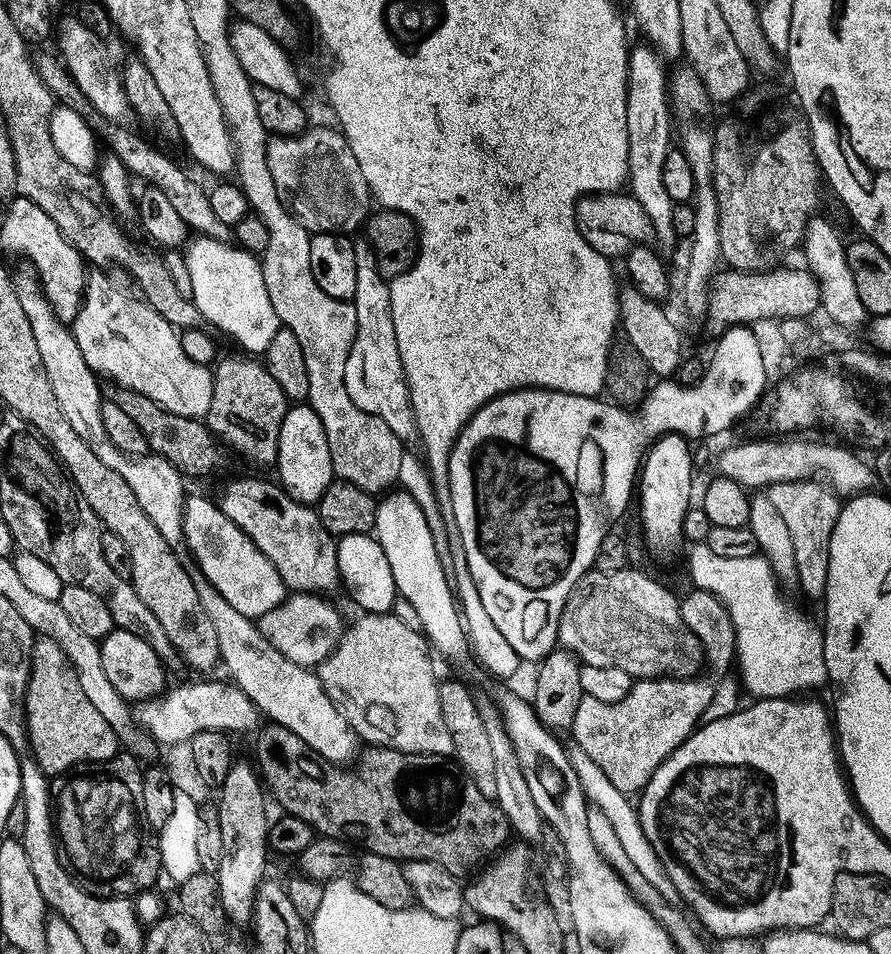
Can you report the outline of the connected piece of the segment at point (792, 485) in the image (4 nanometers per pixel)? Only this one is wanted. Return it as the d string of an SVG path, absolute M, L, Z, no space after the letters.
M815 479L794 480L774 484L767 489L770 501L775 509L782 514L787 529L790 530L791 541L794 542L794 555L797 562L798 584L804 587L804 592L816 602L823 601L828 567L830 566L830 534L834 534L834 522L838 522L838 514L842 500L837 493Z

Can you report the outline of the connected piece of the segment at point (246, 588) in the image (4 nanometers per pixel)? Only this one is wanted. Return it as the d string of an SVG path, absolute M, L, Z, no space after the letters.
M189 495L184 501L184 539L188 544L196 564L200 567L199 575L214 585L218 594L238 614L258 618L258 604L246 602L246 596L256 592L258 588L258 566L262 568L262 550L250 540L247 534L238 528L226 514L222 514L219 503L215 499L207 500L204 496Z

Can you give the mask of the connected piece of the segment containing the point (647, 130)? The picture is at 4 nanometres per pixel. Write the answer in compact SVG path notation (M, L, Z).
M647 43L633 47L628 53L628 97L626 98L626 132L628 134L628 174L630 195L646 210L655 239L664 244L677 243L672 229L672 205L666 185L662 183L662 166L672 144L672 112L670 107L669 73L664 73L665 61Z

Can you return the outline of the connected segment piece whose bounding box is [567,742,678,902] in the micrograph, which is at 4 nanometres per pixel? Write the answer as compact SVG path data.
M572 742L567 745L567 749L570 762L574 766L574 774L578 774L578 782L582 786L585 797L594 805L595 811L606 814L610 826L614 826L614 834L617 835L618 842L622 842L622 850L626 850L626 858L630 858L630 862L638 866L640 873L663 894L665 900L675 901L678 895L674 882L670 882L670 874L666 874L658 854L654 854L654 846L650 846L650 838L646 838L646 830L642 830L637 805L633 801L632 804L628 801L631 800L629 793L618 790L618 786L614 786L614 782L610 782L610 778L602 774L600 767L591 760L590 754L586 754L586 750L582 750L582 746Z

